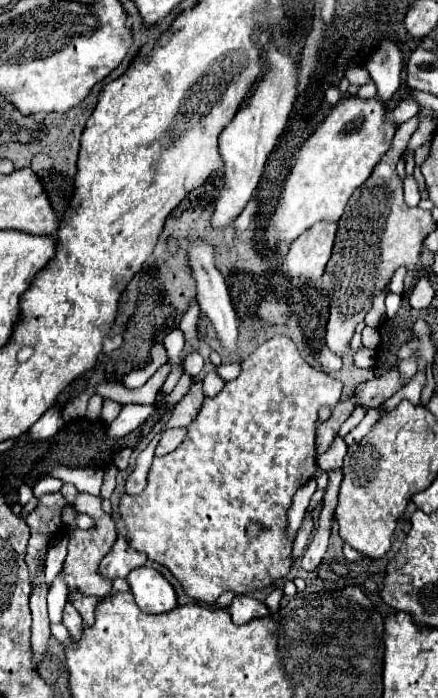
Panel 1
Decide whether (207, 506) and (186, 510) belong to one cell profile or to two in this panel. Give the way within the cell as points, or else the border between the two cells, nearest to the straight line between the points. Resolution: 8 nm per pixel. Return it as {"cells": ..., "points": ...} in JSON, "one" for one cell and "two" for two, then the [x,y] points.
{"cells":"one","points":[[191,500]]}

